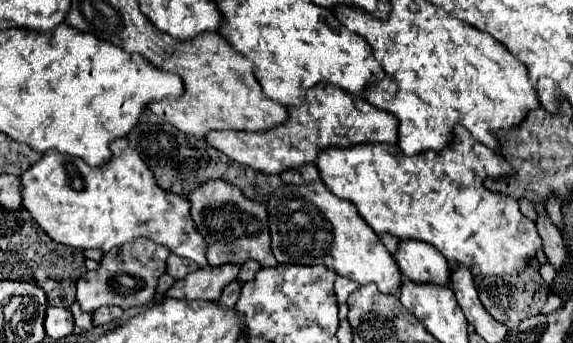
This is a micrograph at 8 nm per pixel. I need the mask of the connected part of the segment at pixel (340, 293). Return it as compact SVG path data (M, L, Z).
M337 276L337 280L335 280L335 294L337 294L337 302L339 302L339 304L345 304L347 298L349 298L349 294L355 292L357 288L359 288L359 284L353 284L351 280L345 280L345 278Z

